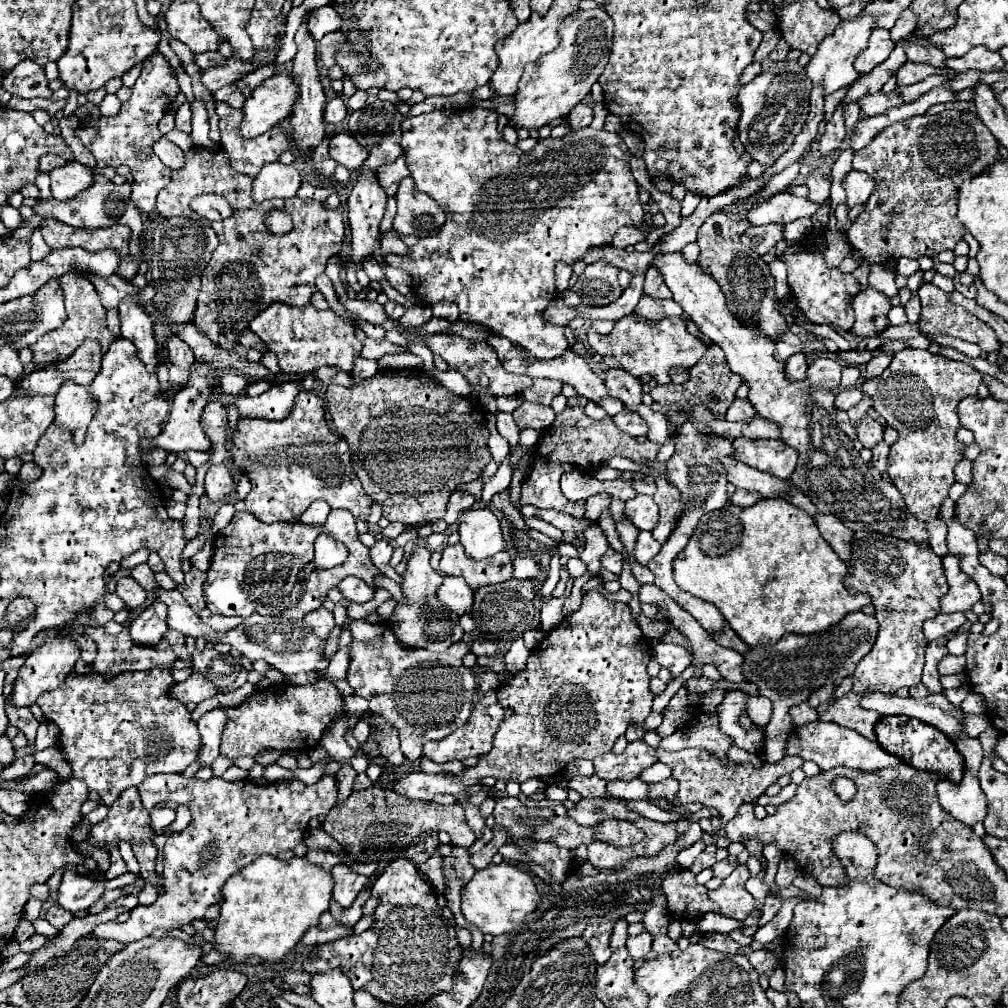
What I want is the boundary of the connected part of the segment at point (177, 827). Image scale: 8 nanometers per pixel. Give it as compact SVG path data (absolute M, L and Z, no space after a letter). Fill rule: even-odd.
M177 806L177 818L175 818L175 822L165 830L165 834L181 832L181 830L189 824L189 820L191 820L191 812L189 812L189 808L187 808L187 806Z

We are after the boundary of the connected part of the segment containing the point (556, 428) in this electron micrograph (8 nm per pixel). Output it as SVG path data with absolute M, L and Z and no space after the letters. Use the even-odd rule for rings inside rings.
M583 396L577 398L569 398L567 400L567 408L561 416L555 418L553 426L549 426L543 434L541 434L541 442L537 444L535 452L533 452L533 468L529 478L523 482L523 490L521 490L521 506L523 504L533 504L535 508L553 508L559 510L563 514L571 514L573 518L583 518L585 514L585 500L577 500L571 502L563 496L561 488L559 488L559 478L563 472L569 470L579 470L579 472L595 472L601 462L605 458L611 456L625 456L637 464L653 464L655 456L659 452L659 446L653 442L645 442L639 444L633 436L621 432L619 428L615 428L613 418L603 418L603 420L591 420L583 414L587 400Z

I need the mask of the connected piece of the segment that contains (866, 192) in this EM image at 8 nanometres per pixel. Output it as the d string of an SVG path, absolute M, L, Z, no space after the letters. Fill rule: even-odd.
M849 172L845 182L843 182L845 190L847 190L847 206L853 208L857 204L865 204L867 198L871 196L871 192L875 190L875 182L873 178L869 178L865 172Z

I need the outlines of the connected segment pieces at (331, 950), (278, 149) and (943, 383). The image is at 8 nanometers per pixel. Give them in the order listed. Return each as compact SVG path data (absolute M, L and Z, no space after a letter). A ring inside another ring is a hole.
M407 858L393 860L377 878L373 896L381 900L373 914L373 926L363 934L319 944L303 960L303 970L315 974L339 966L355 990L367 990L389 1004L423 1002L441 990L449 990L463 948L455 938L455 928L445 918L433 916L433 908L439 906L431 886L421 880L417 866Z
M217 104L215 108L217 116L219 116L219 128L221 128L221 148L225 152L229 152L231 156L231 166L233 170L241 172L241 174L247 174L247 176L257 176L257 172L261 170L263 164L269 164L269 162L277 162L277 158L285 152L285 150L291 150L291 140L285 138L285 132L275 126L271 128L269 132L265 132L263 136L259 138L251 138L251 140L245 140L241 138L239 134L239 128L241 128L241 120L243 120L243 112L241 110L235 110L235 108L229 108L227 104Z
M901 350L893 356L887 370L861 384L861 390L873 398L873 408L887 420L887 426L895 428L899 432L897 442L891 446L889 452L889 478L901 492L909 512L913 512L919 520L929 522L939 516L941 504L949 494L951 484L955 482L955 464L965 458L963 450L965 444L957 440L957 430L961 428L957 418L957 404L965 396L977 394L977 386L981 384L983 374L977 372L967 362L955 362L937 354L931 354L929 350Z

